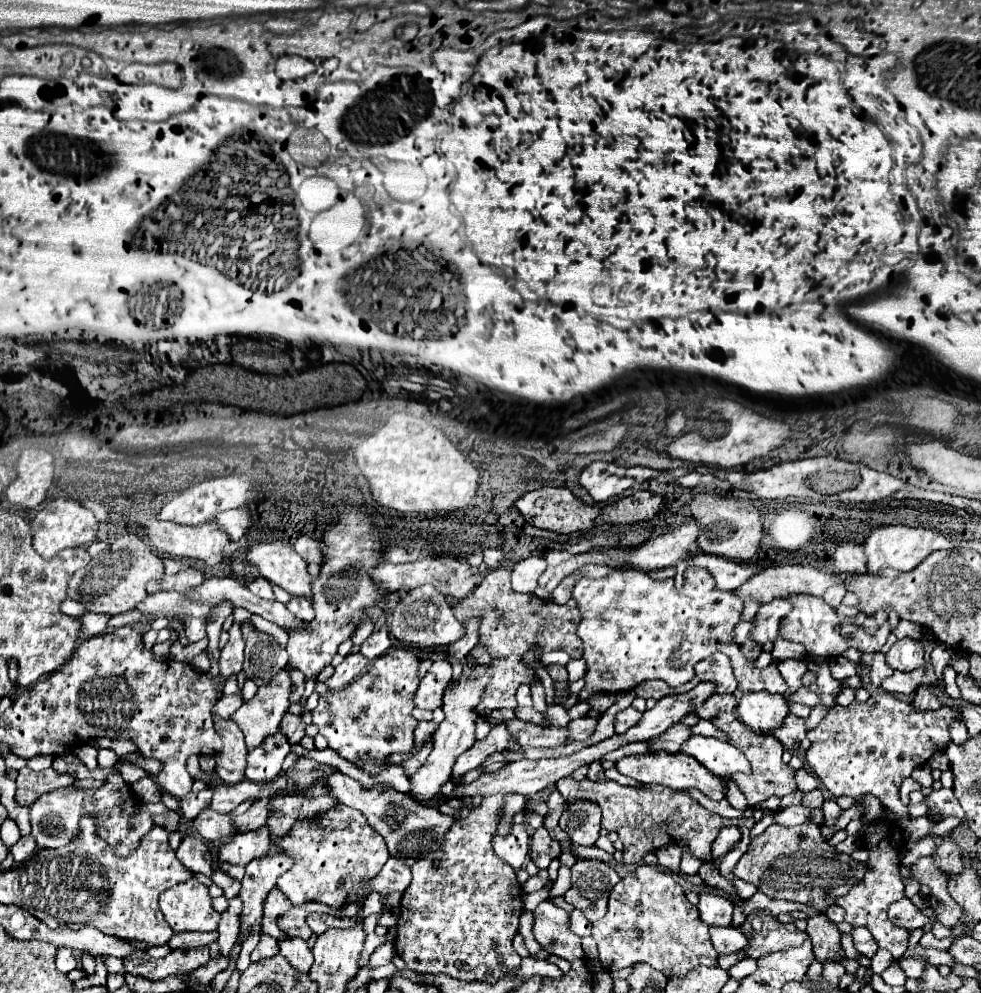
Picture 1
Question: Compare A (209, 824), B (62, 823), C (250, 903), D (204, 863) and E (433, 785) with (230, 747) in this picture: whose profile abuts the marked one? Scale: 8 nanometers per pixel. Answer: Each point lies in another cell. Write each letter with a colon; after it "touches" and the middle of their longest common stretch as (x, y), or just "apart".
A: apart
B: apart
C: apart
D: apart
E: apart

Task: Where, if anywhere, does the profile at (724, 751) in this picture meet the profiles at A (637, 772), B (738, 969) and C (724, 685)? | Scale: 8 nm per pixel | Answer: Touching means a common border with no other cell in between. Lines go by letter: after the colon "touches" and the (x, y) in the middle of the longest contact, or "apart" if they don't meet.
A: touches (700, 763)
B: apart
C: apart

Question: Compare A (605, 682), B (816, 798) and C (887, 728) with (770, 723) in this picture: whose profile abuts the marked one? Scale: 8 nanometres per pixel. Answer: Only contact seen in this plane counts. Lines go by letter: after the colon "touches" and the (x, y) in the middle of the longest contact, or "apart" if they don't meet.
A: touches (765, 691)
B: apart
C: apart

